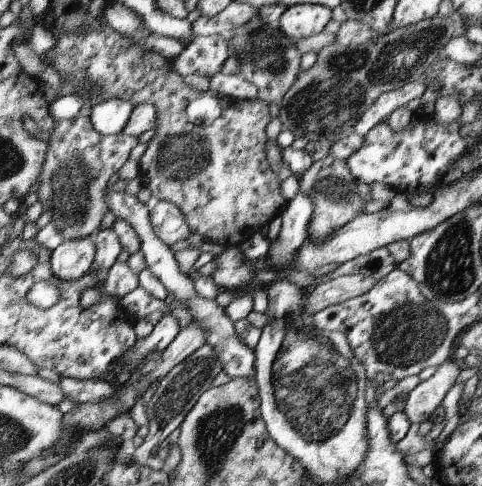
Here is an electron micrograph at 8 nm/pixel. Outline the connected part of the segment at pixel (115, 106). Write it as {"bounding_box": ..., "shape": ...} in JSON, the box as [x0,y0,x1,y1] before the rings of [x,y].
{"bounding_box":[89,98,135,136],"shape":[[[109,98],[97,106],[91,106],[89,120],[101,136],[117,136],[123,130],[123,126],[127,124],[133,108],[135,106],[131,102]]]}

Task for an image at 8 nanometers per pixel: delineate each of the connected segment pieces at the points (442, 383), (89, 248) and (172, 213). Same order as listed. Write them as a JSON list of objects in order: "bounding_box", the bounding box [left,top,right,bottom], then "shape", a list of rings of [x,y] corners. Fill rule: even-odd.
[{"bounding_box":[405,358,465,424],"shape":[[[447,358],[441,366],[437,366],[435,374],[425,382],[417,384],[405,398],[405,414],[411,424],[421,424],[429,420],[429,414],[439,406],[447,390],[455,384],[455,378],[465,366],[455,358]]]},{"bounding_box":[49,234,95,282],"shape":[[[95,234],[83,240],[63,242],[51,252],[49,264],[55,278],[59,278],[61,282],[77,282],[81,276],[89,272],[95,258],[93,236]]]},{"bounding_box":[151,200,191,246],"shape":[[[161,200],[151,210],[151,226],[153,226],[153,232],[159,236],[159,240],[167,246],[171,246],[179,240],[187,240],[191,236],[191,228],[189,228],[185,216],[171,202]]]}]

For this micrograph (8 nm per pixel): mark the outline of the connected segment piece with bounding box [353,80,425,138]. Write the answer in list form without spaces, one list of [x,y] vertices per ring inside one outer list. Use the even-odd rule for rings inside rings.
[[[415,80],[415,82],[411,82],[411,84],[405,84],[405,86],[399,88],[399,90],[381,94],[381,96],[375,100],[375,104],[359,118],[359,122],[353,124],[353,130],[355,130],[359,136],[365,138],[365,134],[367,134],[373,126],[377,126],[381,120],[387,120],[387,118],[391,116],[391,112],[407,106],[409,100],[421,98],[421,94],[425,94],[421,80]]]

